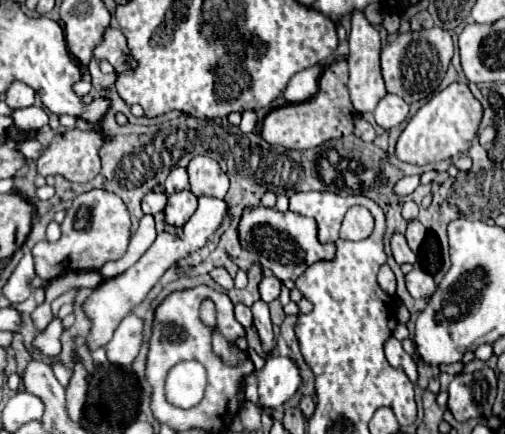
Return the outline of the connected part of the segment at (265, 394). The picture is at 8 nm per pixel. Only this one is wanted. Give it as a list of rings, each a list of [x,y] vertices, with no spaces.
[[[272,356],[260,370],[260,404],[262,406],[282,406],[288,402],[302,386],[302,376],[298,364],[288,356]]]

